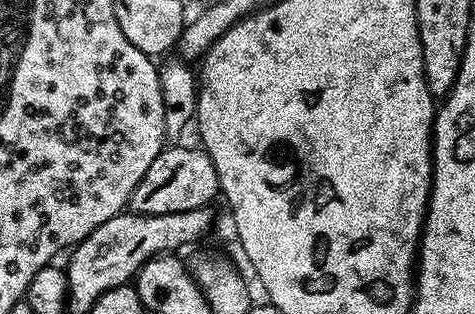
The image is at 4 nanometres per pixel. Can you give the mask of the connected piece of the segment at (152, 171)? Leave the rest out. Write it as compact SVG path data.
M166 146L161 149L161 152L155 158L155 162L151 162L151 166L147 166L147 174L143 174L143 178L139 178L139 186L135 186L135 190L129 199L128 207L144 216L179 214L179 210L210 207L214 203L212 200L218 199L220 191L221 183L217 177L217 164L211 162L211 158L204 148L200 146L194 146L194 148Z

